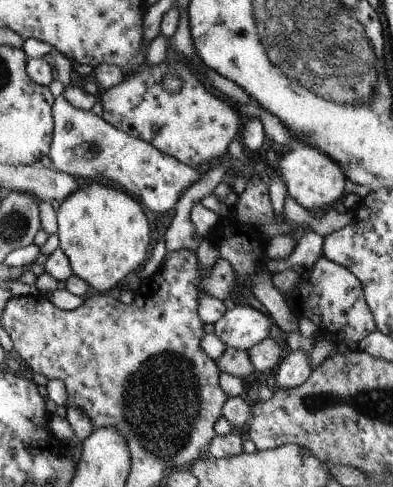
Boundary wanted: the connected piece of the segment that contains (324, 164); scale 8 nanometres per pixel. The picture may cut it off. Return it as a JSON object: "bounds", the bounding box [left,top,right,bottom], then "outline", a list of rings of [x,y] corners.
{"bounds":[274,143,346,210],"outline":[[[302,143],[298,148],[292,148],[278,159],[274,167],[286,184],[287,194],[306,210],[324,209],[324,206],[332,206],[334,202],[340,202],[340,198],[344,198],[346,172],[342,172],[342,166],[326,156],[326,152],[320,152],[310,144]]]}

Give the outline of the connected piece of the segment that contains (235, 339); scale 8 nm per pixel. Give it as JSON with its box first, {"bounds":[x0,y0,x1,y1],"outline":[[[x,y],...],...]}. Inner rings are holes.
{"bounds":[209,304,271,351],"outline":[[[237,304],[209,327],[209,331],[216,334],[226,347],[247,351],[271,334],[268,315],[268,312],[262,312],[251,305]]]}

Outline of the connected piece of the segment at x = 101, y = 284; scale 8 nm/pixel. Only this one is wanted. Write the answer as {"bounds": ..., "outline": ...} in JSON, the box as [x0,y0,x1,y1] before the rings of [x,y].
{"bounds":[57,181,152,294],"outline":[[[88,181],[62,200],[57,214],[59,247],[69,257],[73,274],[96,292],[116,294],[116,286],[148,261],[152,238],[142,206],[111,183]]]}

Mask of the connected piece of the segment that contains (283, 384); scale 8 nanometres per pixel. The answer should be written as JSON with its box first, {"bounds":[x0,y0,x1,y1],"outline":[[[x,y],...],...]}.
{"bounds":[274,349,312,390],"outline":[[[302,349],[292,351],[274,372],[276,385],[284,390],[296,388],[306,382],[312,371],[310,355]]]}

